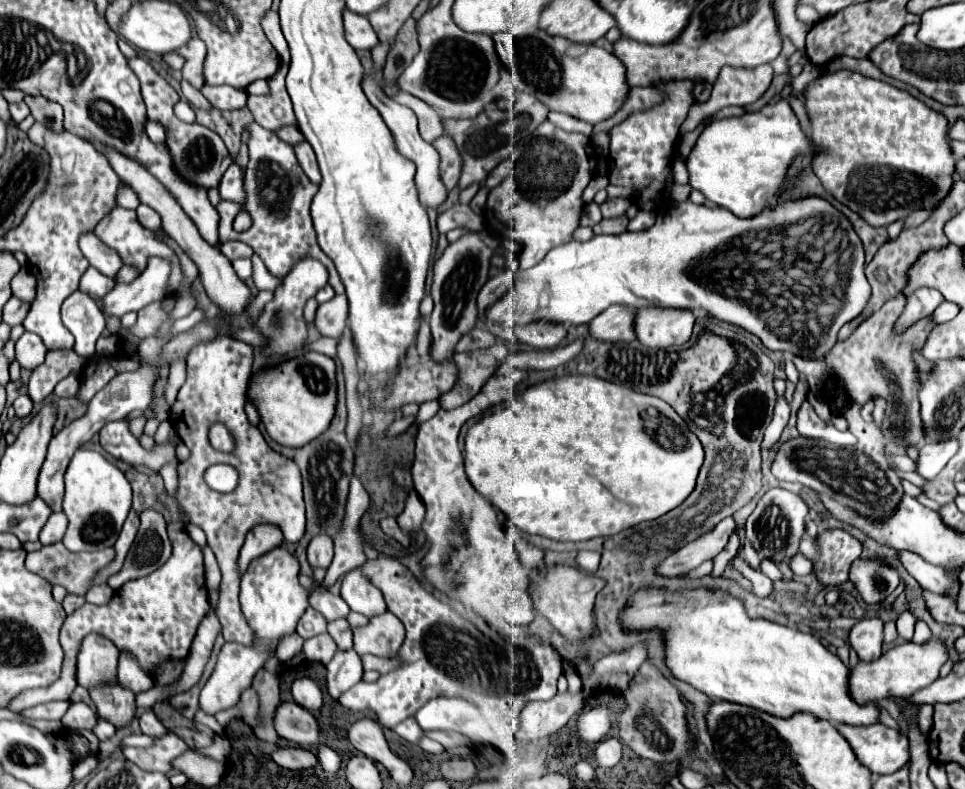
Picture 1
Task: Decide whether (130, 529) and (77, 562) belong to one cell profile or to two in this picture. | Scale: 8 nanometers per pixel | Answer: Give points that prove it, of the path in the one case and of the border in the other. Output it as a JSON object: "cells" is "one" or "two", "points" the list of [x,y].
{"cells":"two","points":[[92,585],[93,578],[96,578],[96,575],[103,569],[103,566],[108,566],[109,562],[112,562],[113,558],[115,558],[114,546]]}

